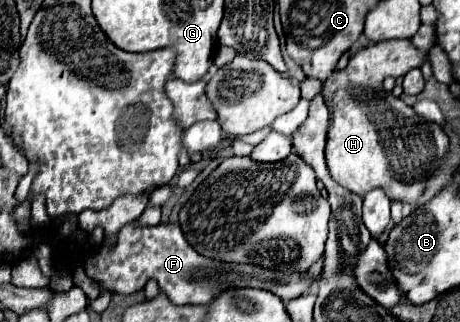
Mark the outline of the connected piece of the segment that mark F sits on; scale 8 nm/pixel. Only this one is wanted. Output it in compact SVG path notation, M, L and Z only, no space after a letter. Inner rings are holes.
M137 221L125 225L117 235L117 247L113 251L107 251L105 245L101 245L95 253L97 265L85 263L85 271L93 275L97 281L101 281L109 291L115 293L135 293L145 287L149 279L157 279L161 291L167 293L167 297L175 305L205 305L213 299L213 295L225 291L225 289L237 289L237 287L257 287L271 291L279 295L281 299L293 299L307 291L305 277L289 275L285 277L289 283L281 283L281 275L275 275L263 267L257 265L235 265L235 263L221 263L215 259L207 259L199 255L183 237L181 229L177 225L165 225L159 223L155 227L143 227ZM283 285L293 285L287 291ZM285 291L283 295L279 293Z

